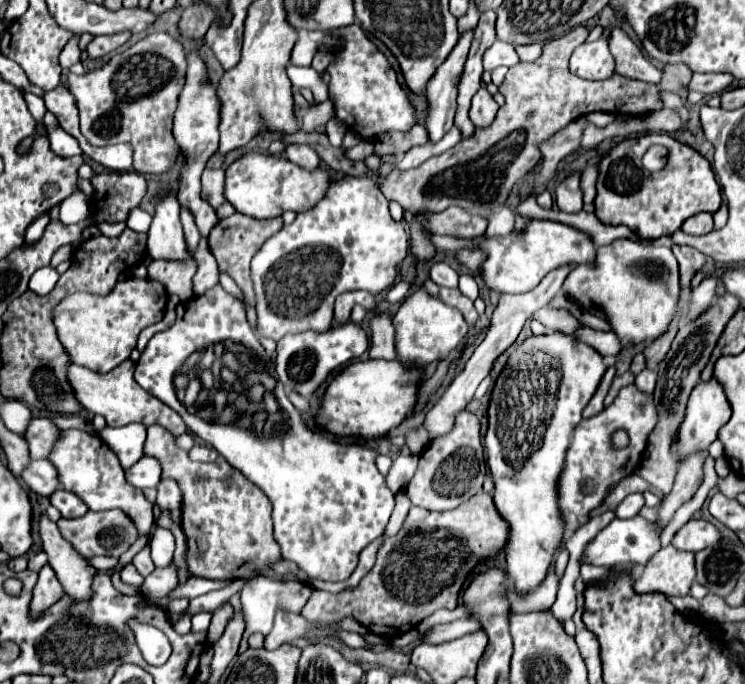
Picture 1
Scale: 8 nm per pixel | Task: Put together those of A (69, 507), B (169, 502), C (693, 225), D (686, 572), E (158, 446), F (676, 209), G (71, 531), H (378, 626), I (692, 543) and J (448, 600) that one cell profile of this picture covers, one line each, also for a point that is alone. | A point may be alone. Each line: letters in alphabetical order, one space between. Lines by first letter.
A
B
C
D
E
F
G
H J
I

